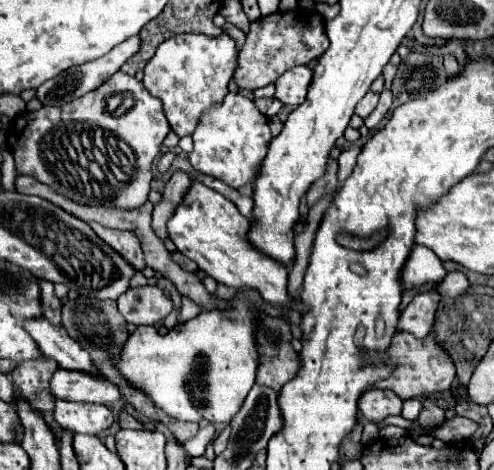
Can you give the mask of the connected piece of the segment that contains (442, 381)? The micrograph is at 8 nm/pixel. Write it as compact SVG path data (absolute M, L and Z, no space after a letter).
M396 333L392 337L392 347L388 347L388 359L392 359L396 363L396 371L388 379L382 379L380 383L376 383L376 387L390 389L400 399L446 391L446 389L450 389L454 375L456 375L456 367L454 367L452 359L444 353L444 349L440 345L434 343L432 333L420 341L410 333Z

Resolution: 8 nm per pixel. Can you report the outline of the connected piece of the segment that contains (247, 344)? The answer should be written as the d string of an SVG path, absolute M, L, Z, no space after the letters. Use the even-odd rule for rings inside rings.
M242 289L230 303L230 311L202 311L196 319L176 325L166 335L160 335L154 327L138 327L114 361L116 369L170 417L228 425L254 385L258 367L254 329L256 313L262 313L256 303L262 303L262 297L256 291ZM196 389L200 389L200 401L194 401Z

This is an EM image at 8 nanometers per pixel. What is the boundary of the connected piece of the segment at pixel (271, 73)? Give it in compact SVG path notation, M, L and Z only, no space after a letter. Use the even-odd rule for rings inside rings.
M314 9L276 11L268 17L260 17L250 25L244 47L238 53L238 69L234 81L242 89L258 89L274 83L284 71L296 65L308 65L328 49L328 37L324 29L324 17Z

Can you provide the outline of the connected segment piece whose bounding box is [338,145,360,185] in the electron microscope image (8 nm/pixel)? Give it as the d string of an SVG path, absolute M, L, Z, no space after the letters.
M352 145L352 147L344 149L342 155L338 157L338 163L340 163L340 169L338 169L338 181L340 181L340 185L350 177L358 153L360 153L360 147L358 147L358 145Z

